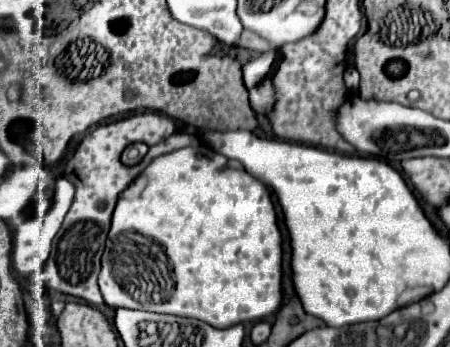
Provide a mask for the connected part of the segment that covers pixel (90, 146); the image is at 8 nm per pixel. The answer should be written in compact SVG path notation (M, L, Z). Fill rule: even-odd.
M141 112L127 118L129 120L121 118L91 130L77 146L73 158L67 162L65 178L69 178L77 190L75 202L73 202L73 208L69 210L69 216L65 216L65 224L61 226L61 232L57 232L57 240L53 240L53 252L45 266L47 288L83 298L91 306L105 304L97 286L97 274L101 270L101 254L105 248L107 232L111 228L111 216L113 216L115 204L119 200L119 194L145 170L145 162L129 168L121 164L119 156L129 144L135 144L135 142L143 142L151 146L147 152L147 156L151 158L197 144L195 136L185 132L175 132L177 124L169 116L155 114L155 112Z

